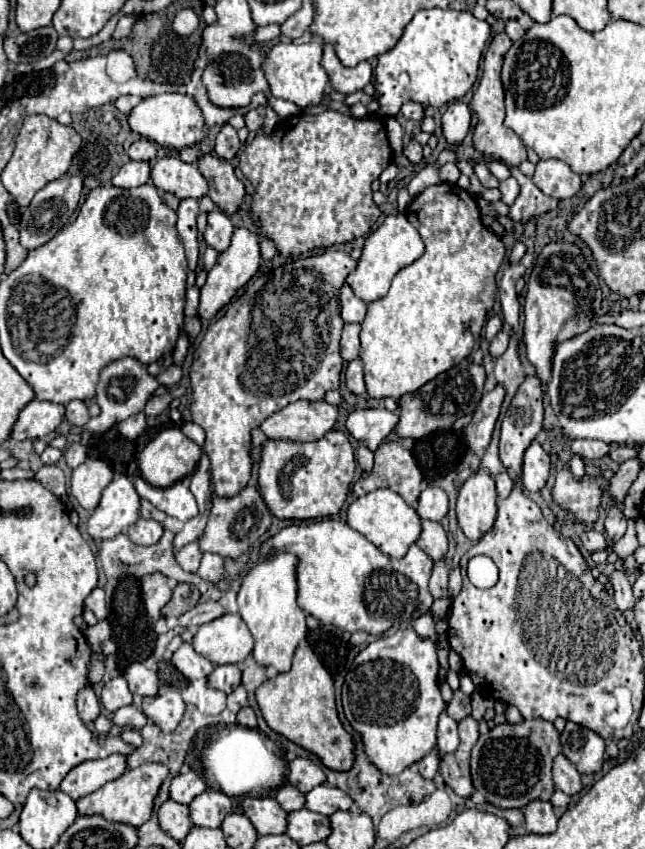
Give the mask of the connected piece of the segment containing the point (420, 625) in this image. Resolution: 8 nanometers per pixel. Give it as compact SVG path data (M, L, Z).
M423 614L421 618L413 620L413 628L417 630L419 636L437 640L437 636L435 636L435 622L433 622L433 616L431 616L431 614Z

